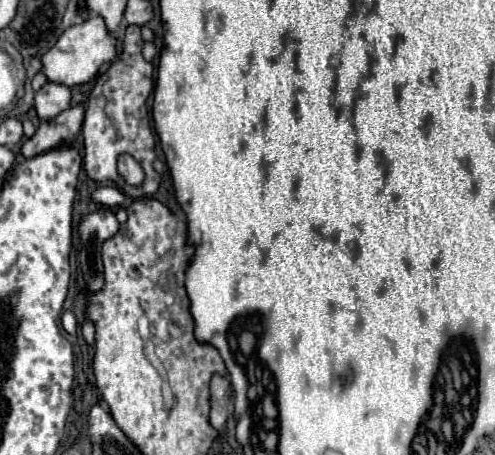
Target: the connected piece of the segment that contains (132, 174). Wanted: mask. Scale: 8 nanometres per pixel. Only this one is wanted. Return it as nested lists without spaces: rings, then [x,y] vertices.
[[[121,155],[117,167],[119,167],[121,177],[123,177],[127,183],[131,183],[131,185],[139,185],[139,183],[143,181],[143,177],[145,177],[141,165],[139,165],[131,155]]]

